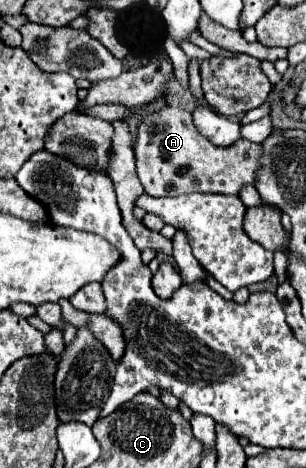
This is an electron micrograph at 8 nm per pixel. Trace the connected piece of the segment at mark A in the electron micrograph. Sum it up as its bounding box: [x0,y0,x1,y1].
[136,107,262,197]

